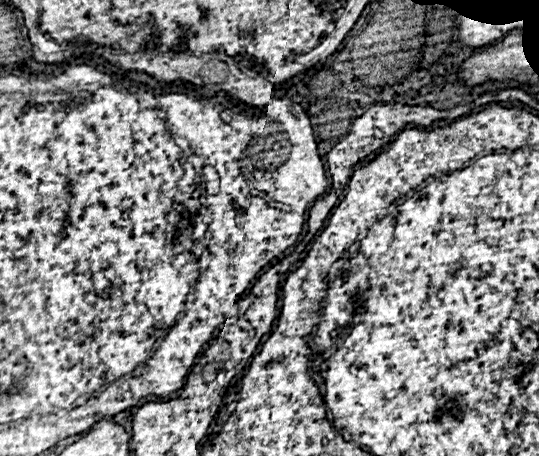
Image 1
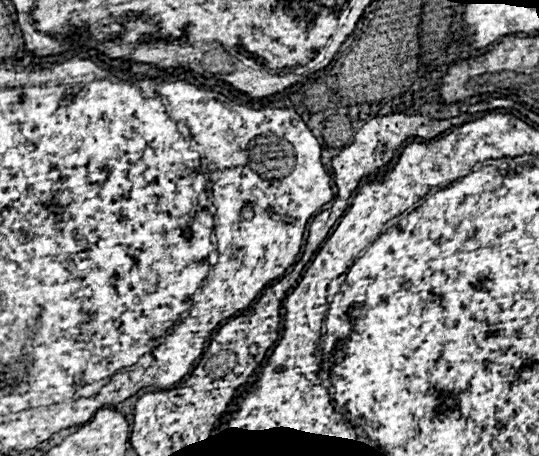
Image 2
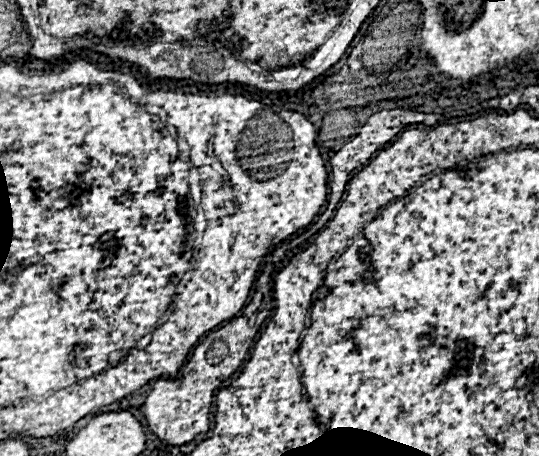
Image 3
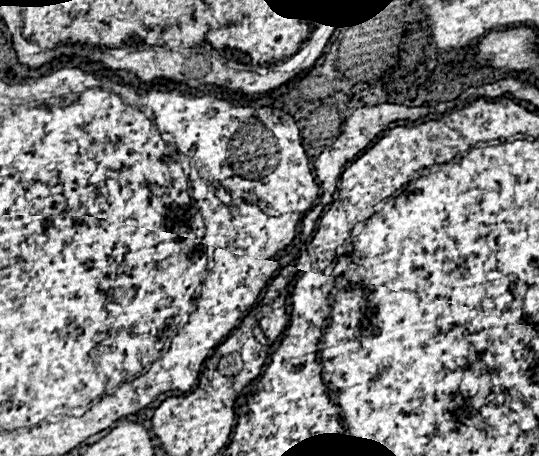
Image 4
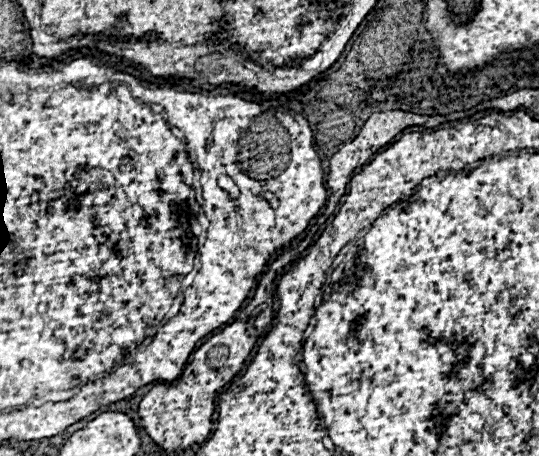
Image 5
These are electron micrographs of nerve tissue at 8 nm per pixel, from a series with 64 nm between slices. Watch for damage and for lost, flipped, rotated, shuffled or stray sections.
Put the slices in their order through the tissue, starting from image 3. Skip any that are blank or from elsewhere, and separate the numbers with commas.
3, 5, 4, 1, 2

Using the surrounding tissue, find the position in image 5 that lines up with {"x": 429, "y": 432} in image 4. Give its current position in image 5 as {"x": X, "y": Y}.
{"x": 411, "y": 440}

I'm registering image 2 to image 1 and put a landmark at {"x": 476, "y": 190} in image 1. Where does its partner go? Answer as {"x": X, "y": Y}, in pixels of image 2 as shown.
{"x": 477, "y": 195}

